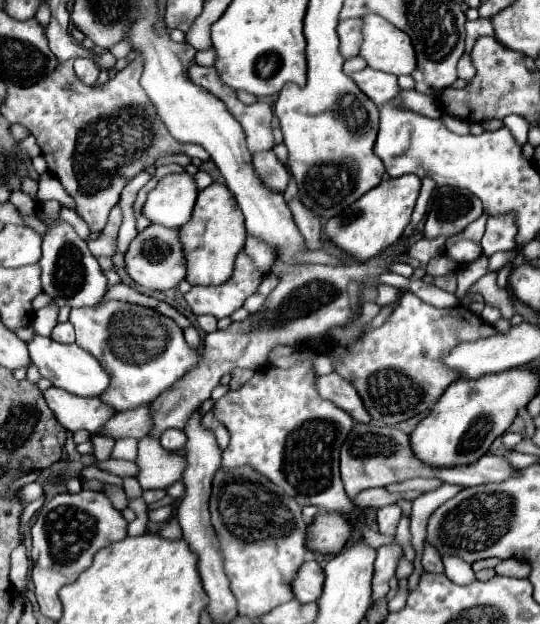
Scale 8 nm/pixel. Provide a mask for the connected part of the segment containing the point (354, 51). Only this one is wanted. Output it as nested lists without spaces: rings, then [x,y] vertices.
[[[351,18],[341,20],[337,26],[337,34],[341,38],[341,54],[343,58],[353,58],[359,54],[359,46],[363,42],[363,20]]]

